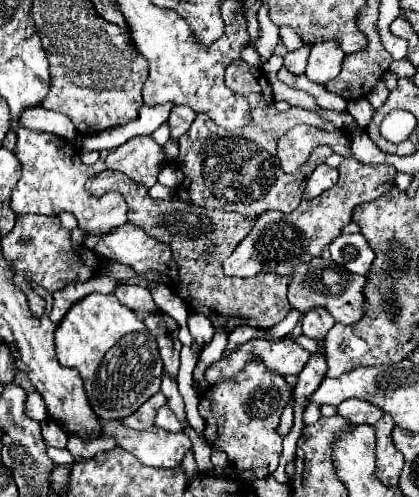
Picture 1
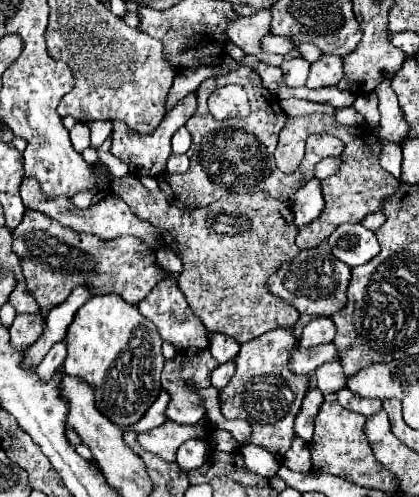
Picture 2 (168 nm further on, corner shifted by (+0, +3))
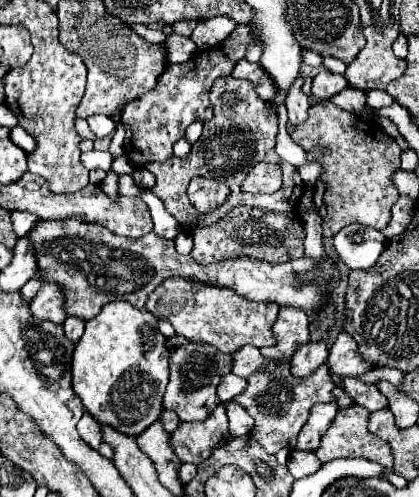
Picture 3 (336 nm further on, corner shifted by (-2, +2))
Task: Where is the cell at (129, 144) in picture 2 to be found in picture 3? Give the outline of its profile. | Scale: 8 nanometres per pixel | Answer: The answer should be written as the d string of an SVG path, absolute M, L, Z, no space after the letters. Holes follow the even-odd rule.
M239 25L223 43L203 51L195 51L193 57L185 63L169 63L163 75L159 75L153 91L127 103L127 107L123 109L123 123L127 129L125 155L135 167L143 167L149 161L167 161L173 155L173 143L183 137L185 129L193 121L207 121L213 117L209 89L217 77L231 75L235 63L245 57L249 43L249 25Z

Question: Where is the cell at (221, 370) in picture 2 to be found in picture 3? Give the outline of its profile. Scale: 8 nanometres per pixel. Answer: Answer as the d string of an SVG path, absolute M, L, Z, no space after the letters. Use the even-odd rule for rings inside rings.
M229 373L229 375L221 377L221 383L217 387L217 395L219 395L221 403L229 403L229 401L233 401L233 397L241 395L245 387L247 387L247 379Z

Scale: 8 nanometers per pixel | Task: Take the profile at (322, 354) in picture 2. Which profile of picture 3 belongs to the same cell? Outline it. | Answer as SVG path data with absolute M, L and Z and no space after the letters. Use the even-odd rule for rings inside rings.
M341 333L337 337L327 363L329 363L331 371L341 377L349 377L349 375L357 377L357 375L373 371L373 365L361 357L355 339L349 333Z

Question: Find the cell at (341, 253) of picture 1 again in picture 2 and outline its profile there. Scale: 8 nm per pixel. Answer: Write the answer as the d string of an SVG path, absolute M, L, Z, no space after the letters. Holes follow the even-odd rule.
M341 224L329 236L329 246L333 254L351 268L367 264L379 254L379 242L375 234L361 224Z

